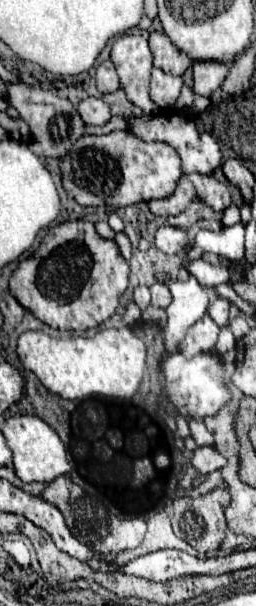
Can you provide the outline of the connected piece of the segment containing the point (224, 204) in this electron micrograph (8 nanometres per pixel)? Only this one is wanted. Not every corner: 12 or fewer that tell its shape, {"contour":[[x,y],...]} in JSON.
{"contour":[[183,174],[175,192],[151,200],[155,216],[181,214],[193,200],[215,212],[231,206],[229,190],[211,174]]}

